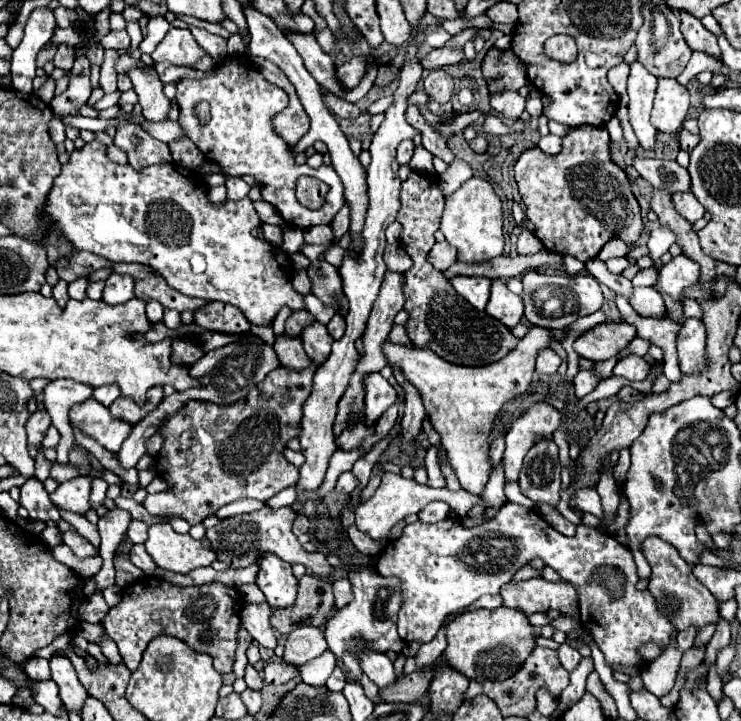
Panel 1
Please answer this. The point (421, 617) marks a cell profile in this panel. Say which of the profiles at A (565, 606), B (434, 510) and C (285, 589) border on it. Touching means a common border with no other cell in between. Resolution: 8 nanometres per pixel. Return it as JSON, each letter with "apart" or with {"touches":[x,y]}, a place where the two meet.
{"A":{"touches":[577,594]},"B":{"touches":[432,522]},"C":"apart"}

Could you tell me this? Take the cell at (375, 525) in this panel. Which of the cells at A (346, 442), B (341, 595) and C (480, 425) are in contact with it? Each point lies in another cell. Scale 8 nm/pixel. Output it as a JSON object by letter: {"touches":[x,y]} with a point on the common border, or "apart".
{"A":"apart","B":"apart","C":{"touches":[470,492]}}

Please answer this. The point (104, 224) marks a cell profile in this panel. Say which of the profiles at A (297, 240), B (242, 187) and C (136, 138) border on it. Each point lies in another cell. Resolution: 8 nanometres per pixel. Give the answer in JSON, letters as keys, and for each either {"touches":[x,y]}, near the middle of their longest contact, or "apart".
{"A":{"touches":[284,251]},"B":{"touches":[237,199]},"C":{"touches":[147,165]}}

